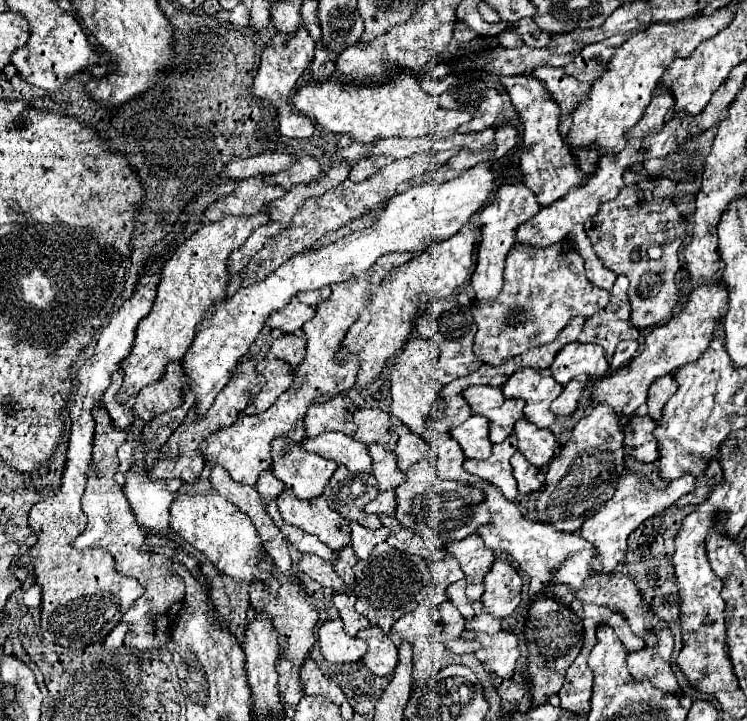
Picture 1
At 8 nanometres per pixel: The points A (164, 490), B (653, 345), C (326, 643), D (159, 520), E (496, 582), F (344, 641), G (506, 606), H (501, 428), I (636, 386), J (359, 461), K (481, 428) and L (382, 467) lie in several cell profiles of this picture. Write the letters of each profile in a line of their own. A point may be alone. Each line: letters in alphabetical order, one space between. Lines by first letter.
A D
B I
C F
E G
H
J
K
L

